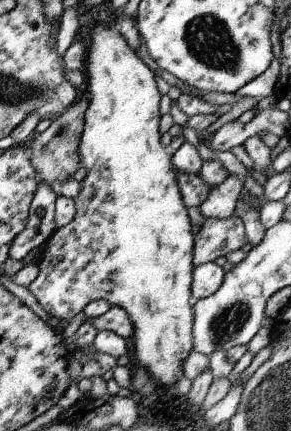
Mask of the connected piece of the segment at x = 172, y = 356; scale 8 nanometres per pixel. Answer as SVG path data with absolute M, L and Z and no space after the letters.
M106 23L97 24L90 31L91 43L89 43L88 53L86 57L86 84L90 98L88 99L88 108L85 112L84 130L80 139L79 153L80 165L87 169L87 176L82 183L82 190L74 199L76 203L75 217L69 224L58 227L41 245L40 256L37 259L39 266L38 276L29 285L28 289L35 295L40 306L45 309L49 316L55 316L62 320L71 320L77 313L85 310L94 300L108 301L112 306L122 307L123 311L130 316L131 323L134 324L133 347L135 349L136 365L145 368L157 383L158 389L163 387L171 387L175 385L181 377L183 377L184 365L191 355L191 325L194 325L193 312L191 311L191 273L193 273L193 243L197 241L193 237L193 227L187 214L186 204L183 203L182 190L178 186L177 175L171 171L171 163L169 157L165 155L161 145L161 133L159 131L159 99L161 93L157 91L157 83L155 83L155 75L145 62L137 57L137 53L129 47L129 43L115 33L116 28L110 28Z

